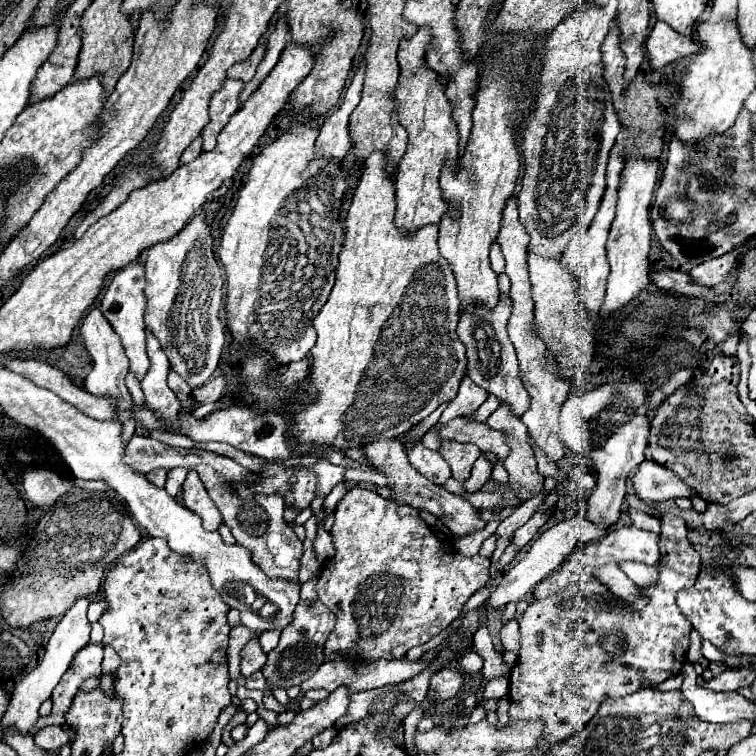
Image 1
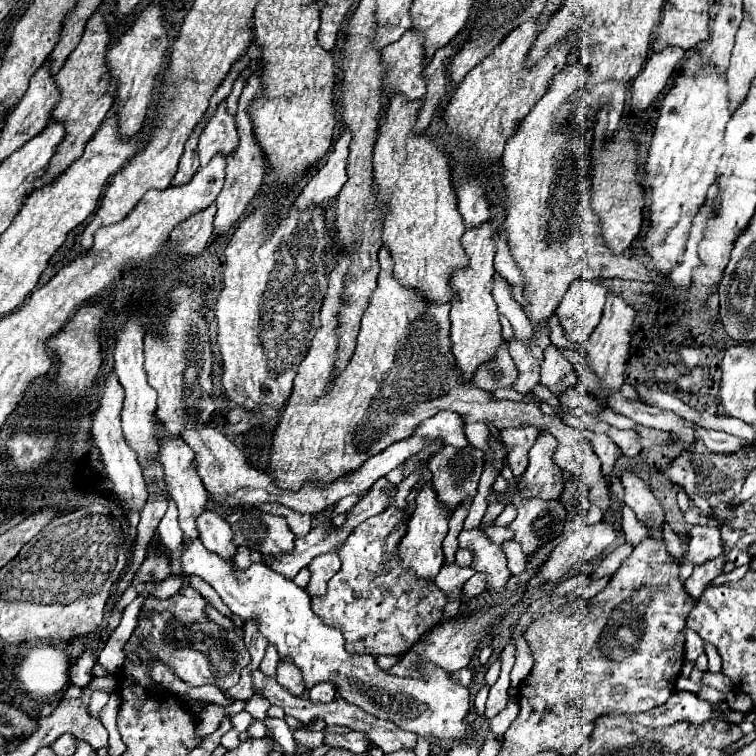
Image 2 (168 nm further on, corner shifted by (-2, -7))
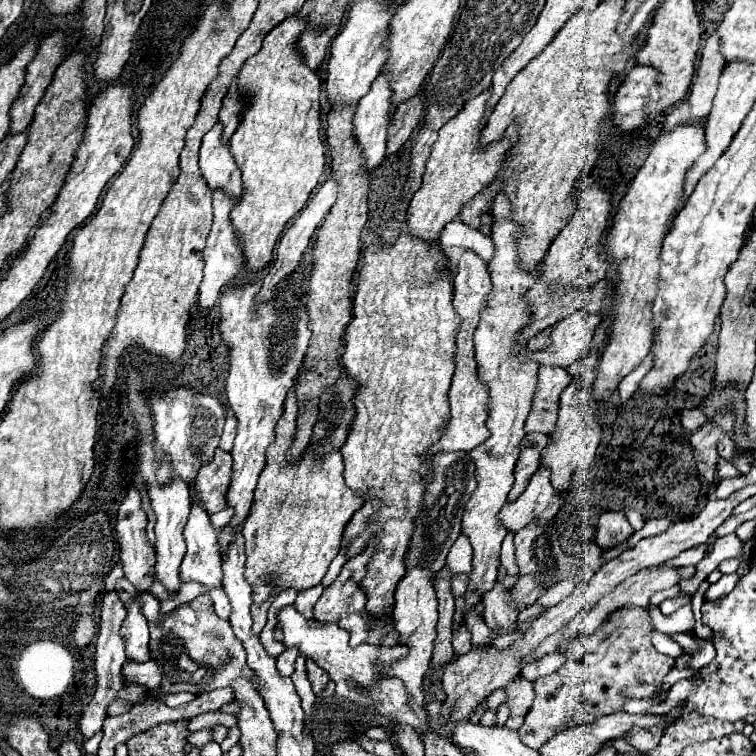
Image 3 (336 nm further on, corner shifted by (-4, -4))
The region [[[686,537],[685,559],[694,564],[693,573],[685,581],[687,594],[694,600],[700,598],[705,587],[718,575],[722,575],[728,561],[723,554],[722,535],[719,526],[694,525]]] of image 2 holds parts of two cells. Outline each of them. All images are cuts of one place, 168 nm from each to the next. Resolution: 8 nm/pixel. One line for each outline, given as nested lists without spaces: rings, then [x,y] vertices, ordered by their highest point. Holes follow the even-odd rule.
[[[694,525],[686,537],[685,559],[699,565],[713,556],[723,554],[722,535],[719,526]]]
[[[721,554],[713,556],[699,565],[695,565],[693,573],[691,573],[685,581],[687,594],[691,595],[694,600],[700,598],[705,587],[718,575],[722,575],[722,570],[728,558],[726,555]]]

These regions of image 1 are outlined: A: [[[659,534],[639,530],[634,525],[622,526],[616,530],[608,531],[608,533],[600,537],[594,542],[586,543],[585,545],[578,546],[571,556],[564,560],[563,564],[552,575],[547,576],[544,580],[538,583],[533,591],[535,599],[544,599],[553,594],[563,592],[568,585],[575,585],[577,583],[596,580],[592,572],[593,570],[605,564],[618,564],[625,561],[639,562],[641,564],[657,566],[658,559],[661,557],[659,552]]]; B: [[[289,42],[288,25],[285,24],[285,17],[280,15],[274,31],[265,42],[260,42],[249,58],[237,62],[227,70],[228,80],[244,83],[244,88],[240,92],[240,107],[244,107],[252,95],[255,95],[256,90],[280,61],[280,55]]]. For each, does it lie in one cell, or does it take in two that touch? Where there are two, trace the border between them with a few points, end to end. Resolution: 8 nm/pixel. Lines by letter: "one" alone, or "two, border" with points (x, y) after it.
A: one
B: two, border (264, 42), (263, 56), (255, 68), (253, 76), (244, 83)

